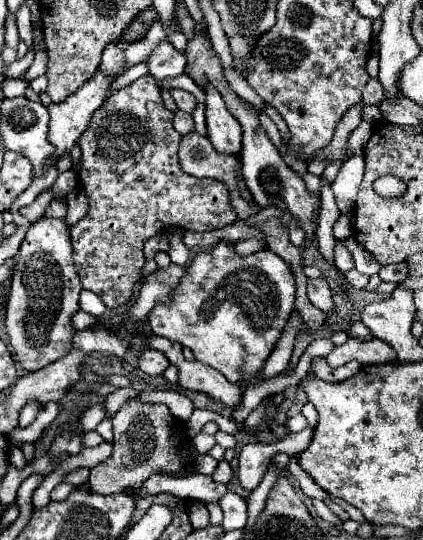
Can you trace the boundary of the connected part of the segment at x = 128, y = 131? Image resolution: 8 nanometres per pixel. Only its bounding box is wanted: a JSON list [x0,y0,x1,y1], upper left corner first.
[72,75,236,309]

